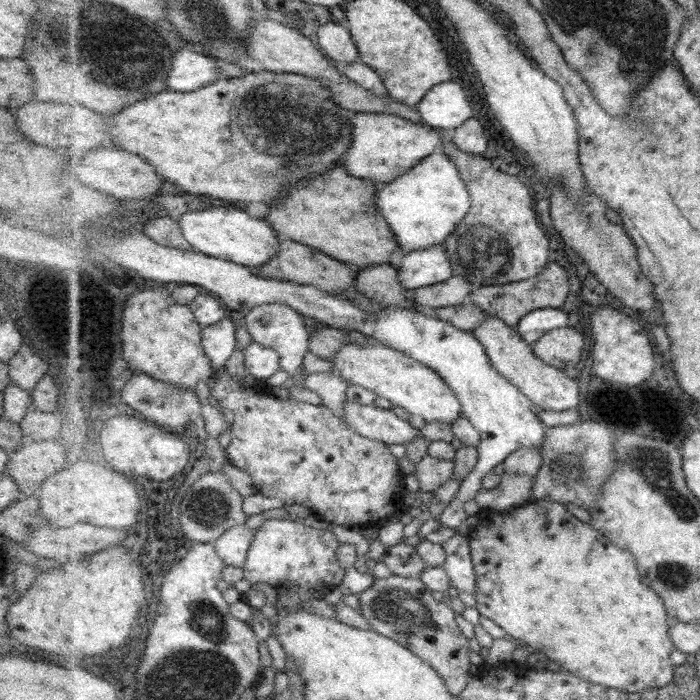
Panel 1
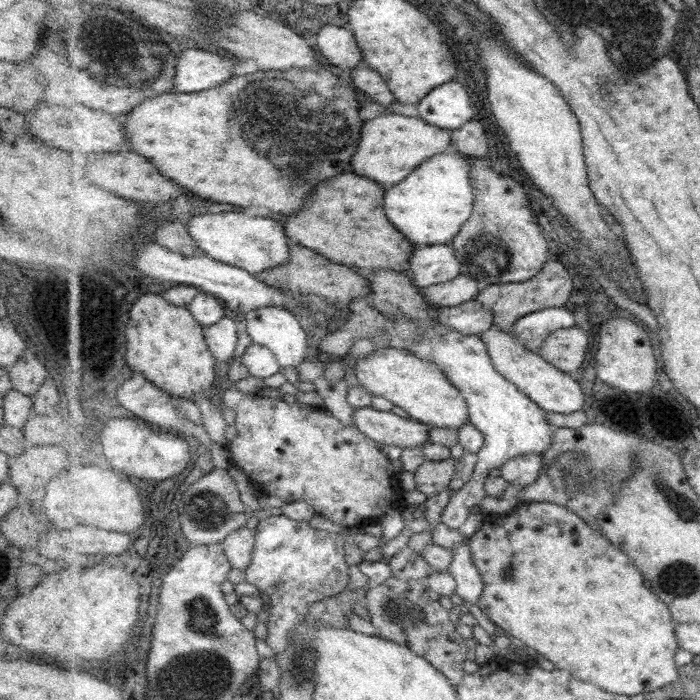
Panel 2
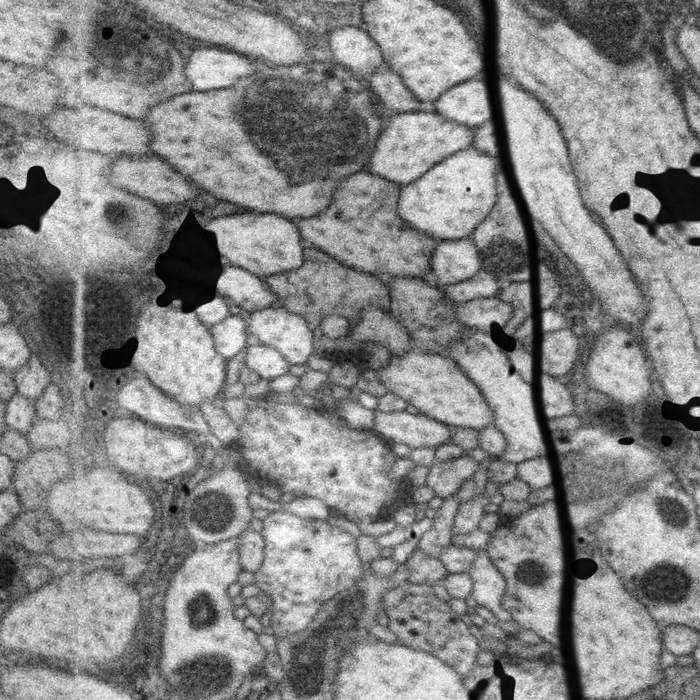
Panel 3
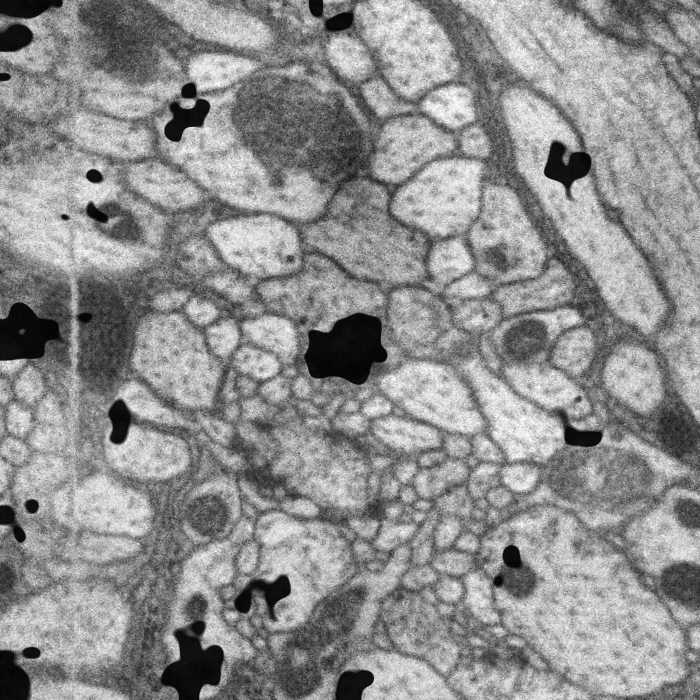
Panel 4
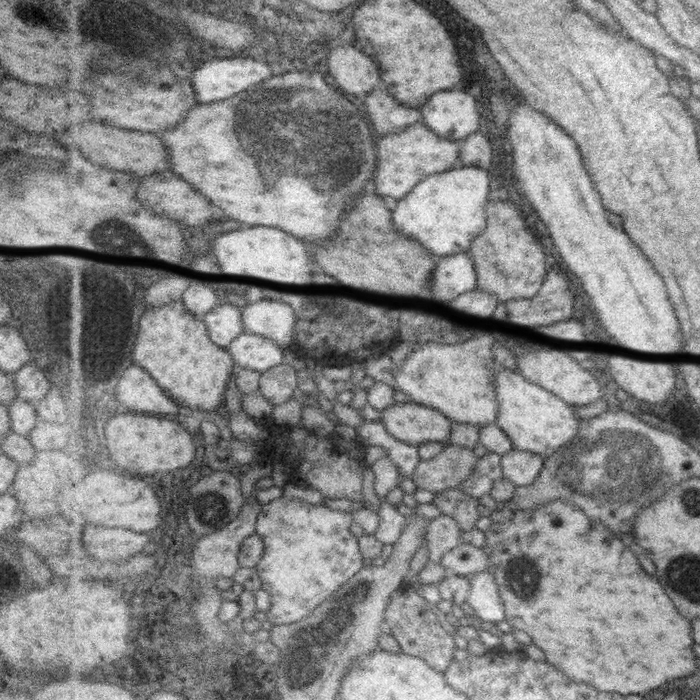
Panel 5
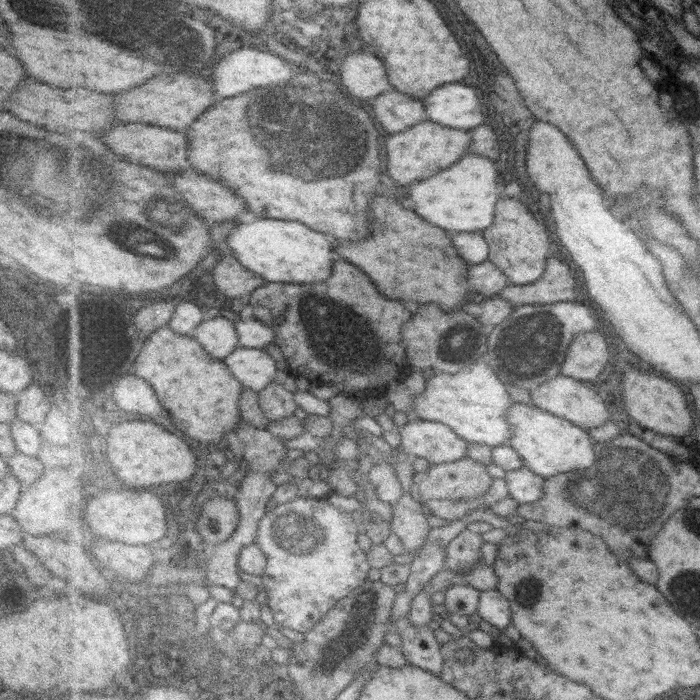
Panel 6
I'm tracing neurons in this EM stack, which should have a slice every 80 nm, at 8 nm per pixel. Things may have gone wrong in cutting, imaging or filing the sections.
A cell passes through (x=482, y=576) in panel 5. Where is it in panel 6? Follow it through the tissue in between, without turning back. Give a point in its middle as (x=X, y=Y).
(x=495, y=608)

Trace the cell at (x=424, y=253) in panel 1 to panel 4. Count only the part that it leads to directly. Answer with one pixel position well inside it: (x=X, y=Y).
(x=452, y=258)

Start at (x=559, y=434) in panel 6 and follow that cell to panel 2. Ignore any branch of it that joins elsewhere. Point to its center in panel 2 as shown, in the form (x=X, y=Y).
(x=514, y=425)

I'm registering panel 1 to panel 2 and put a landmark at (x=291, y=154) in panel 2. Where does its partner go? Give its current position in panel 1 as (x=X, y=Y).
(x=291, y=154)

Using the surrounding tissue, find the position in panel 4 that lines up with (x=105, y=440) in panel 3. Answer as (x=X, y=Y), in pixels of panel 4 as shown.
(x=102, y=440)

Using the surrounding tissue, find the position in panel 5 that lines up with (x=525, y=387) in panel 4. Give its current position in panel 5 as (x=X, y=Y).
(x=528, y=369)

